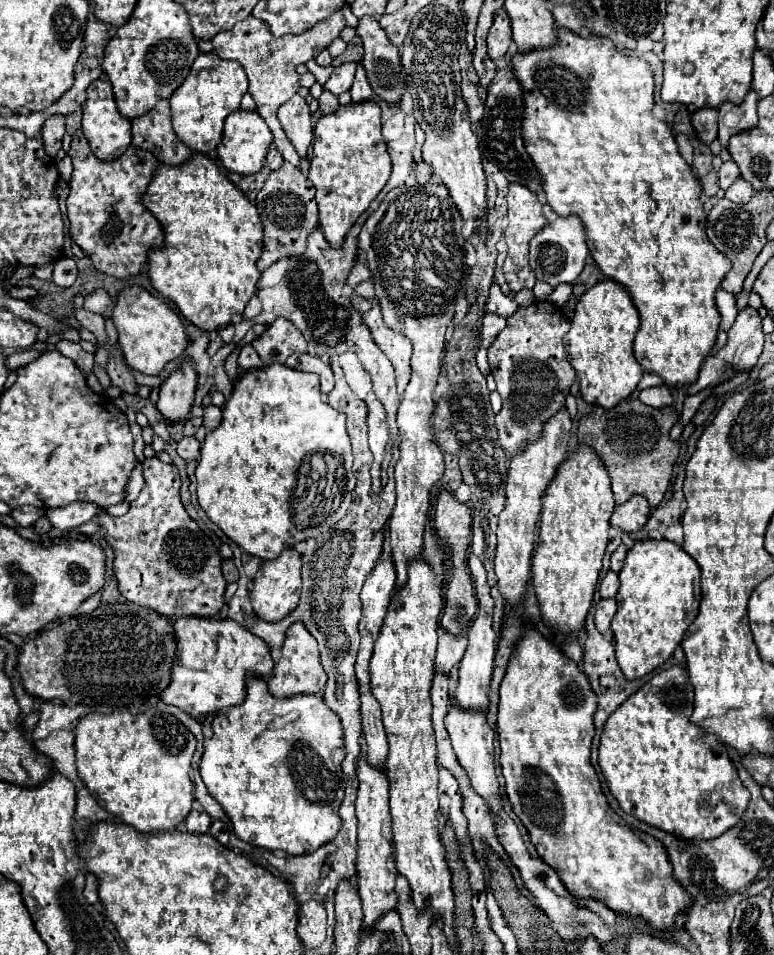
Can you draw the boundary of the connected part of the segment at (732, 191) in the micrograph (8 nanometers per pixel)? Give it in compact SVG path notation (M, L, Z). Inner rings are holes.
M735 180L727 190L725 190L725 198L735 202L735 204L747 204L747 200L751 200L753 196L753 188L743 180Z

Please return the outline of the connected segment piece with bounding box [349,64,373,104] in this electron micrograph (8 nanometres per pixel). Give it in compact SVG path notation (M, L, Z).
M357 64L357 74L355 74L355 82L353 82L353 86L351 86L351 102L367 102L367 100L371 100L371 96L373 96L373 90L371 90L371 86L369 86L369 82L367 82L367 76L365 76L365 70L363 70L363 66L361 64Z

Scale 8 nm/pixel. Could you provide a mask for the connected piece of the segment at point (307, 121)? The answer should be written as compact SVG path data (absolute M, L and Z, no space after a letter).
M299 94L291 96L291 100L287 100L287 102L283 102L279 106L277 118L281 122L283 132L287 134L287 138L291 140L291 144L299 152L299 156L305 158L307 148L309 148L309 144L313 140L311 112L309 112L309 106L307 106L305 98L299 96Z

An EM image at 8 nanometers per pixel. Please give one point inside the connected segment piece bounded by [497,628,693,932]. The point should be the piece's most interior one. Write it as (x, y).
(545, 721)

